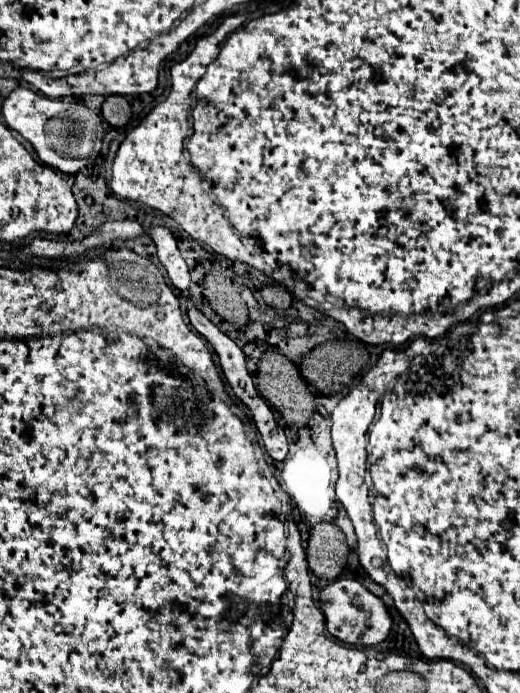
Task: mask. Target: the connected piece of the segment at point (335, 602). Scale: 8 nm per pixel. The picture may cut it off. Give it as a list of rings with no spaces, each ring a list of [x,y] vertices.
[[[335,579],[325,589],[321,589],[319,605],[325,615],[329,633],[343,643],[349,643],[349,645],[361,643],[363,647],[371,647],[371,645],[385,641],[391,631],[393,621],[391,621],[387,607],[383,605],[383,601],[379,597],[375,597],[371,591],[367,591],[359,581]]]

